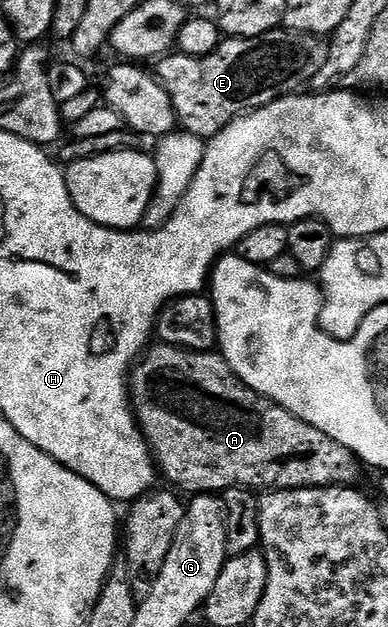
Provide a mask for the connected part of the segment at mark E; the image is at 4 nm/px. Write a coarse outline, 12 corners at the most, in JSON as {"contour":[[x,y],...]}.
{"contour":[[286,30],[176,52],[155,75],[179,127],[211,138],[301,93],[328,44]]}

